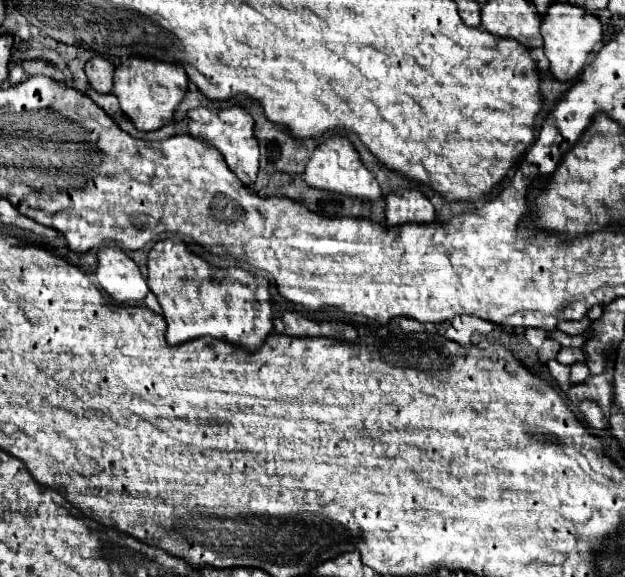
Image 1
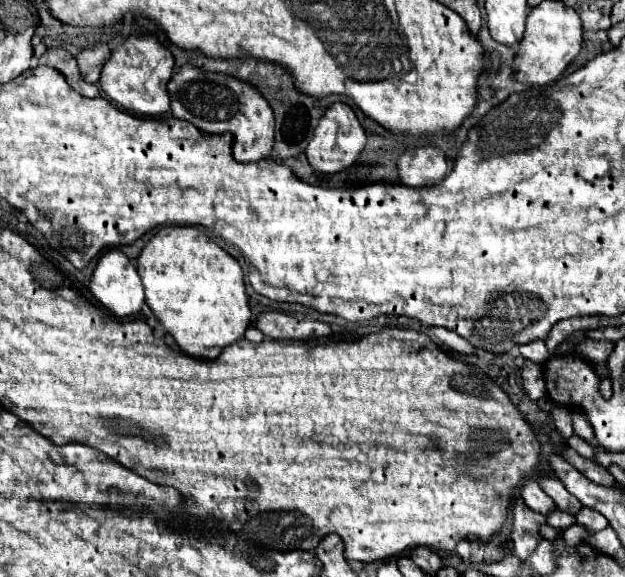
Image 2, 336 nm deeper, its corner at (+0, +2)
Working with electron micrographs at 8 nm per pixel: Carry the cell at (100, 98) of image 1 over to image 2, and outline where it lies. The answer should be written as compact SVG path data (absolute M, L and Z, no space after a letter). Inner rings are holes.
M49 49L43 57L47 59L47 65L59 69L59 71L65 75L67 83L69 83L77 93L81 93L81 95L85 95L85 97L99 97L99 95L101 95L101 91L99 91L97 85L89 85L89 83L83 81L83 77L79 75L75 57L73 57L69 51L65 51L65 49Z

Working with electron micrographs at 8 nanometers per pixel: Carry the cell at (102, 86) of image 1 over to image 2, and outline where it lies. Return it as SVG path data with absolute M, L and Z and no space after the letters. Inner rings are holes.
M95 43L91 47L85 47L77 53L77 65L81 71L81 77L87 83L97 83L101 67L105 59L109 57L109 47L105 43Z

